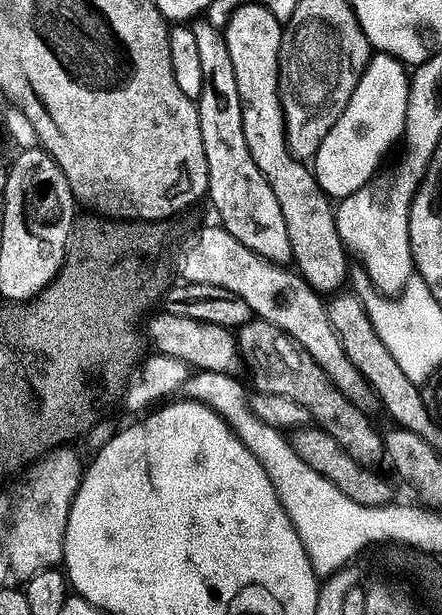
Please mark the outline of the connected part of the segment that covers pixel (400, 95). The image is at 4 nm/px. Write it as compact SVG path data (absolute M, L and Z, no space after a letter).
M375 55L366 73L360 78L360 86L356 86L356 94L352 94L352 102L348 102L348 110L332 126L332 134L324 138L324 146L320 146L318 155L312 161L312 171L318 178L318 185L326 191L326 195L335 201L347 200L379 175L378 167L382 159L394 148L394 143L403 139L408 118L408 102L410 101L411 73L407 65L394 56Z

